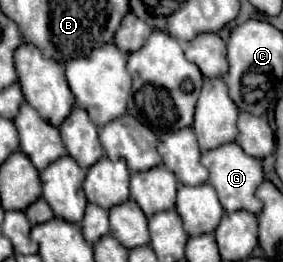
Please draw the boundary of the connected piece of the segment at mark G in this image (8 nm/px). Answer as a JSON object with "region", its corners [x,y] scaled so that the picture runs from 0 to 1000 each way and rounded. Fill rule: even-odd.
{"region":[[[816,542],[816,550],[788,550],[781,565],[717,580],[710,626],[739,649],[739,702],[767,725],[774,771],[795,794],[795,809],[837,809],[837,802],[873,802],[894,817],[922,809],[922,763],[901,756],[901,725],[936,687],[922,611],[873,595],[845,550]]]}

